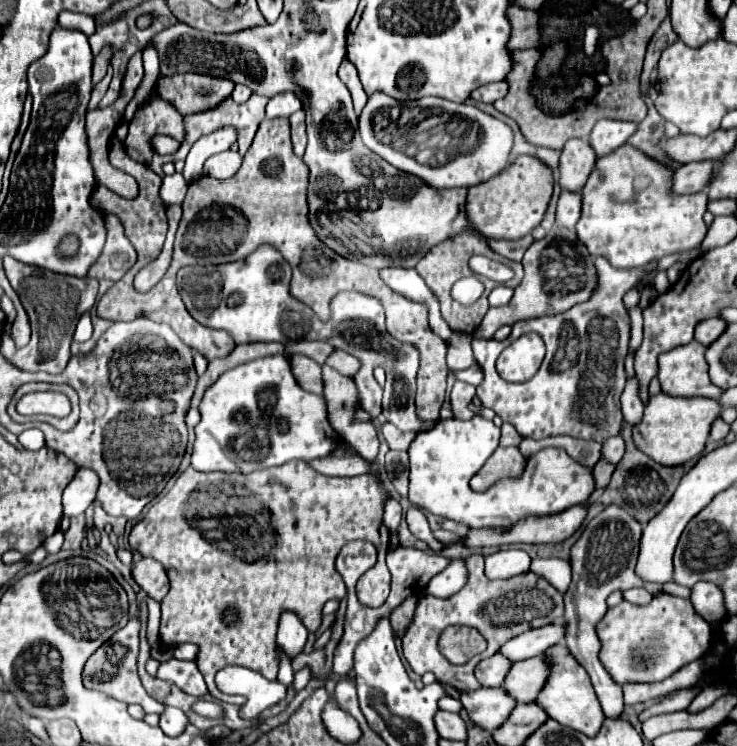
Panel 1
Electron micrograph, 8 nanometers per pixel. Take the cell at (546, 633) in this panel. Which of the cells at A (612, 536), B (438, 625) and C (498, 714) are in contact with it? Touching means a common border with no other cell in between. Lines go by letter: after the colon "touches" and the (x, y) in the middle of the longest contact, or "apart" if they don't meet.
A: touches (565, 631)
B: touches (528, 630)
C: apart

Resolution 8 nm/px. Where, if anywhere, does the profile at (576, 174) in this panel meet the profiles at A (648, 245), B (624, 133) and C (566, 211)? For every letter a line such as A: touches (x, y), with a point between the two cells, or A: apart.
A: touches (589, 174)
B: touches (592, 148)
C: touches (571, 190)

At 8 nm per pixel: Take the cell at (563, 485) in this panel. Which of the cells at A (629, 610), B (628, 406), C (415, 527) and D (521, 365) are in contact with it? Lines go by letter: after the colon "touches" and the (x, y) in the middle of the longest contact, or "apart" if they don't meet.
A: apart
B: apart
C: touches (418, 507)
D: apart

